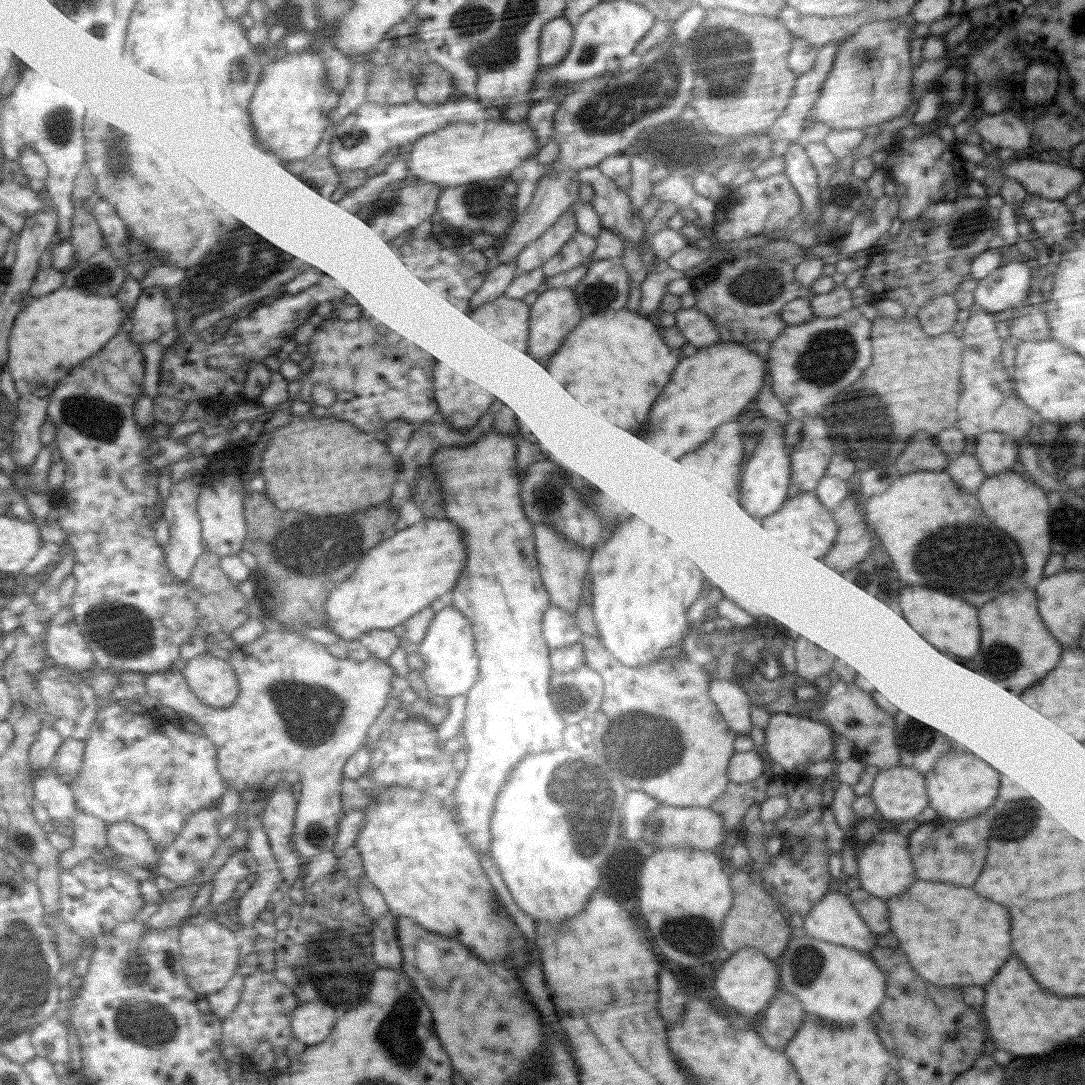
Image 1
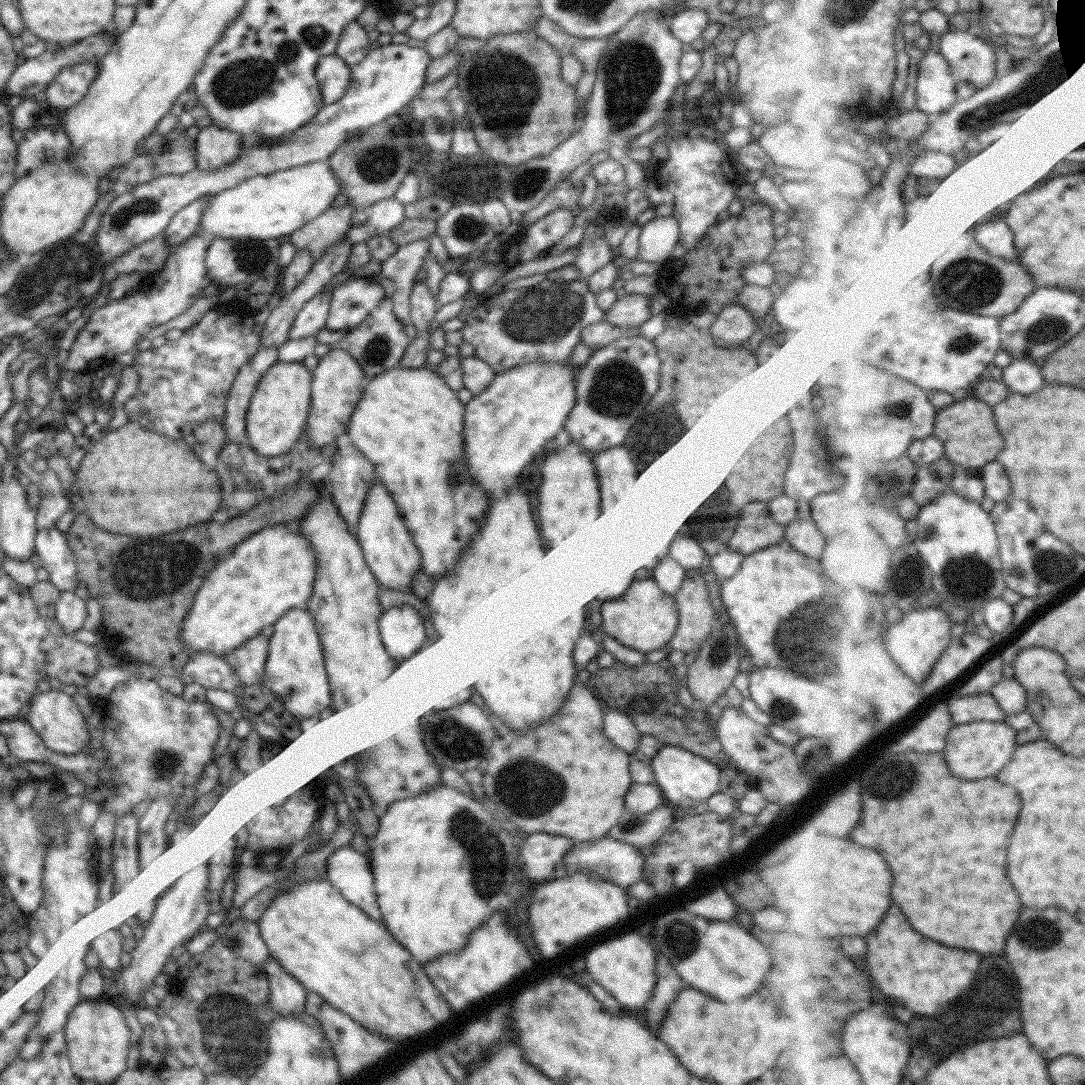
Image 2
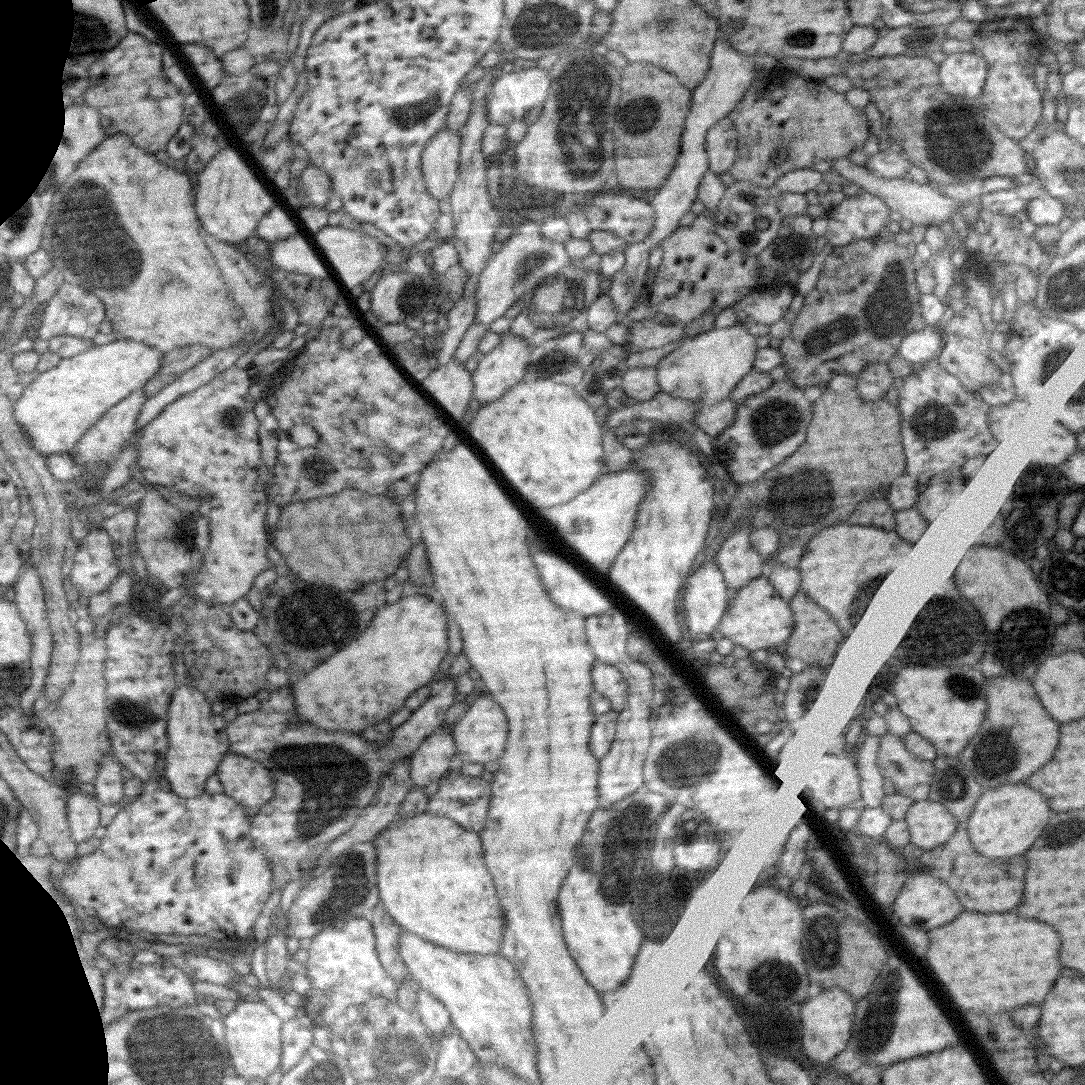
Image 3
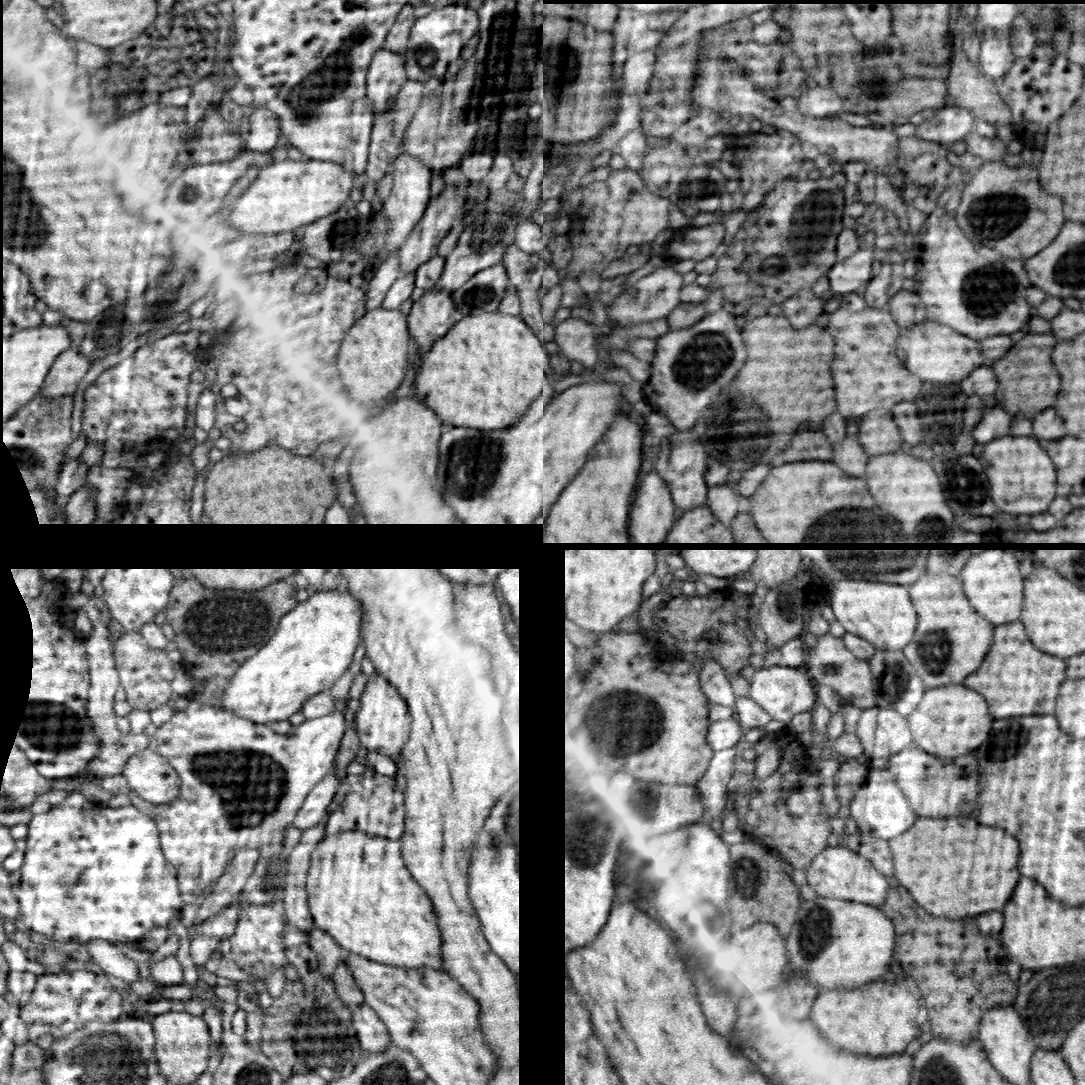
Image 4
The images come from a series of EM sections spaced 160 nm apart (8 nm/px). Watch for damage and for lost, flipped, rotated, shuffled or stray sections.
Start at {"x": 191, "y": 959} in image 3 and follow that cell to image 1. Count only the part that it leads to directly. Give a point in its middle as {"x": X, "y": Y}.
{"x": 128, "y": 840}

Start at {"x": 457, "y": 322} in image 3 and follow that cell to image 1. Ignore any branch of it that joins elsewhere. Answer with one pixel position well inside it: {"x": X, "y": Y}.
{"x": 496, "y": 283}

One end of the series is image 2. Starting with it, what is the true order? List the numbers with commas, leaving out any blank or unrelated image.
2, 1, 4, 3

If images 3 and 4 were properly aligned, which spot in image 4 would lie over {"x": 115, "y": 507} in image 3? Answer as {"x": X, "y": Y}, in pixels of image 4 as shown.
{"x": 51, "y": 480}

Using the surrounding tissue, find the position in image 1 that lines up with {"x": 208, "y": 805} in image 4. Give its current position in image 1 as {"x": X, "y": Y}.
{"x": 264, "y": 725}

